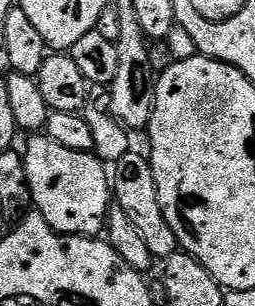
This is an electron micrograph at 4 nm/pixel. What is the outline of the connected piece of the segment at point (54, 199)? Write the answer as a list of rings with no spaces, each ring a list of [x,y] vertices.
[[[35,134],[28,140],[31,141],[28,142],[27,149],[22,149],[21,155],[25,174],[29,178],[34,211],[41,213],[53,231],[60,232],[63,236],[98,237],[104,231],[107,213],[113,207],[113,184],[104,161],[90,151],[78,152],[63,146],[46,134]]]

